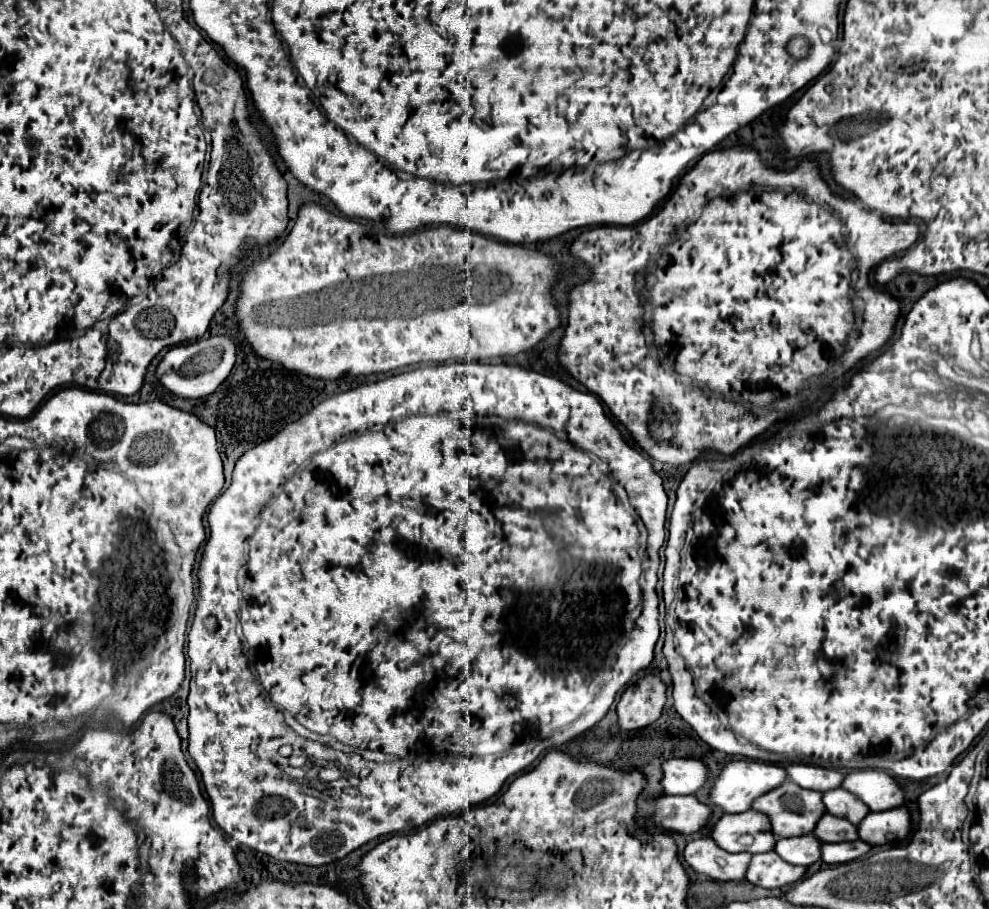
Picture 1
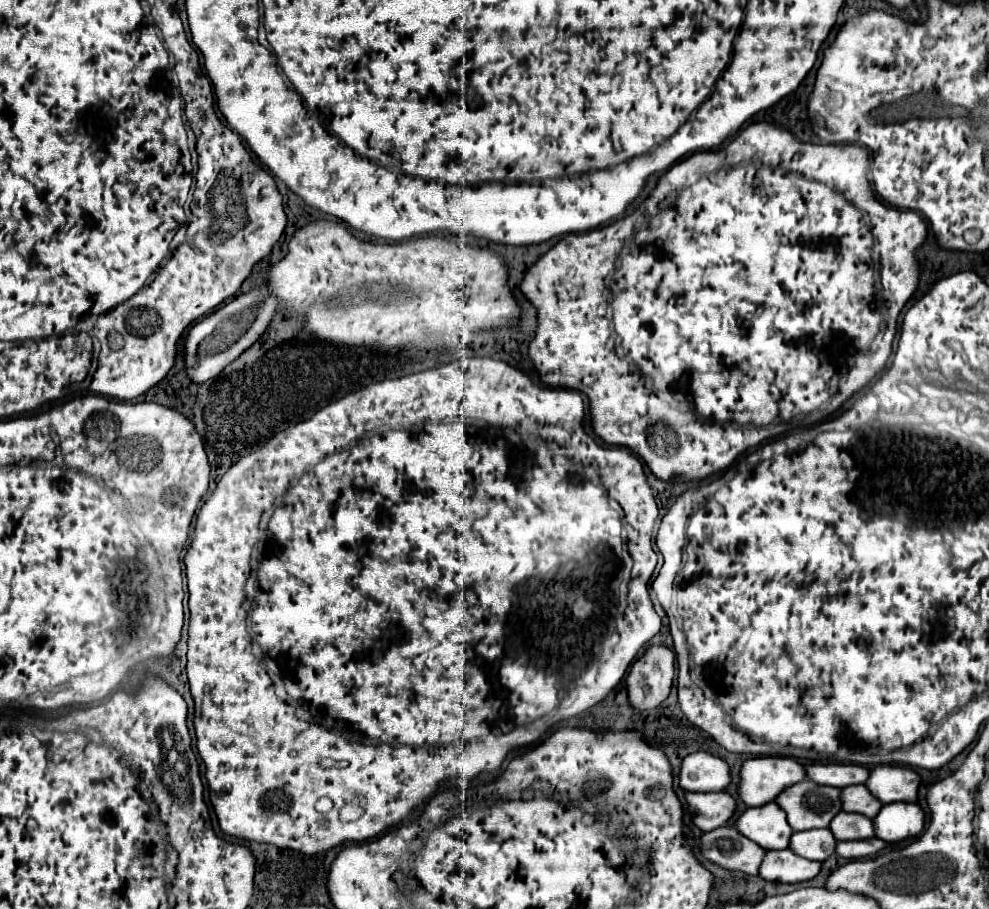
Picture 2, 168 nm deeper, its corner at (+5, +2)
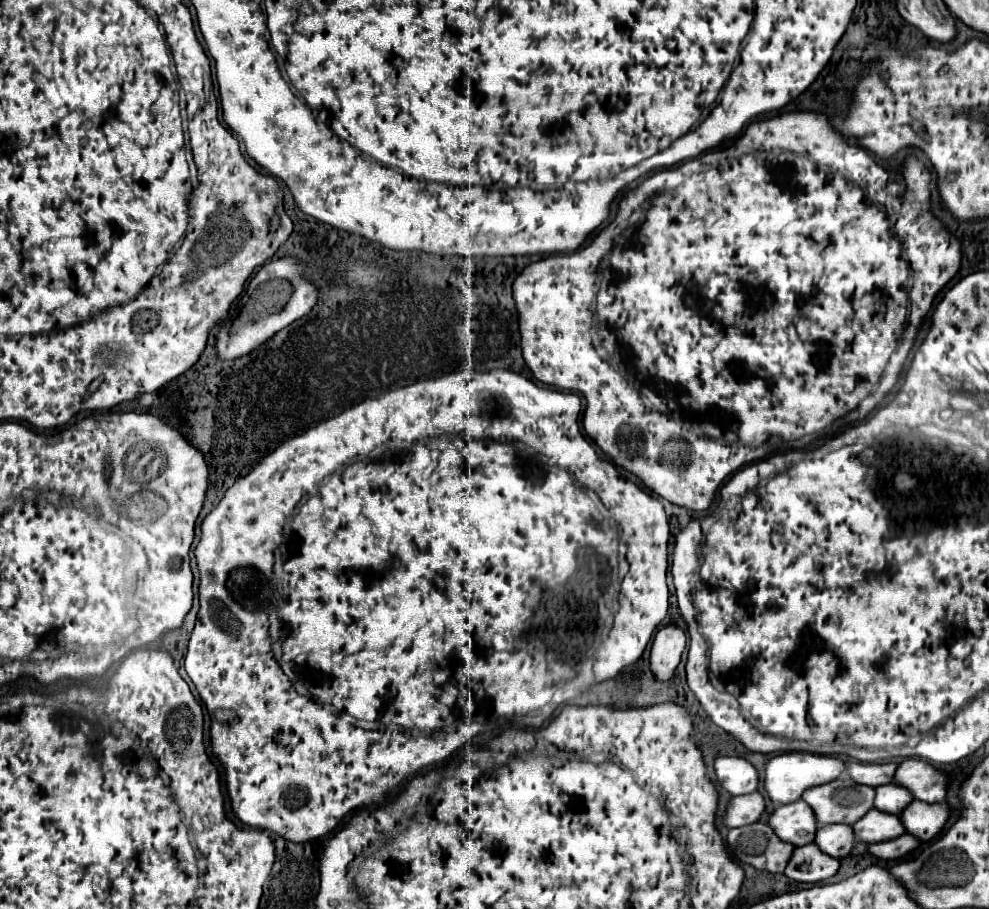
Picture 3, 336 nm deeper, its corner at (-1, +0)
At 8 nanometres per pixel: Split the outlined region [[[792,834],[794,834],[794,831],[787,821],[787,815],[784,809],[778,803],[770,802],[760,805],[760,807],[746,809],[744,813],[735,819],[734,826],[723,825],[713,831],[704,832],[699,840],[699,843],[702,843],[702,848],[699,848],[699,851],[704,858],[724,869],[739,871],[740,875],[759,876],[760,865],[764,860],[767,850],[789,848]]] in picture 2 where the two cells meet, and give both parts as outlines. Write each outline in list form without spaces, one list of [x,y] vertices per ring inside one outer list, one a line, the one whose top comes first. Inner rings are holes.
[[[775,802],[746,809],[735,819],[734,826],[742,835],[766,850],[789,848],[794,834],[787,821],[786,812]]]
[[[723,825],[713,831],[704,832],[699,843],[702,843],[699,851],[704,858],[724,869],[739,871],[740,875],[759,876],[760,865],[767,853],[761,845],[757,845],[755,841],[742,835],[737,827],[730,825]]]

